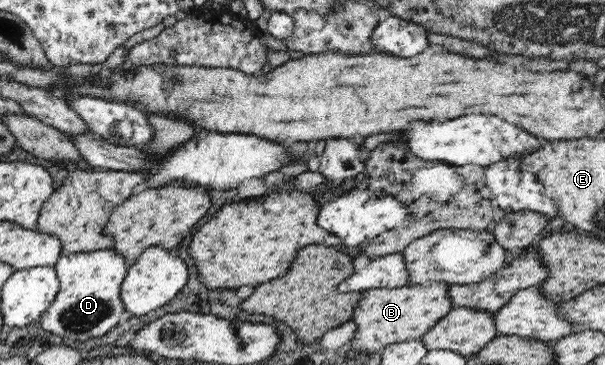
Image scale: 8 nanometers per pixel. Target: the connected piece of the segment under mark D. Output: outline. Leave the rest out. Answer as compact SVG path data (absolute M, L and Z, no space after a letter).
M113 249L61 256L53 266L60 281L54 302L43 312L37 326L70 341L96 340L112 330L124 312L120 299L120 284L128 272L128 263Z

